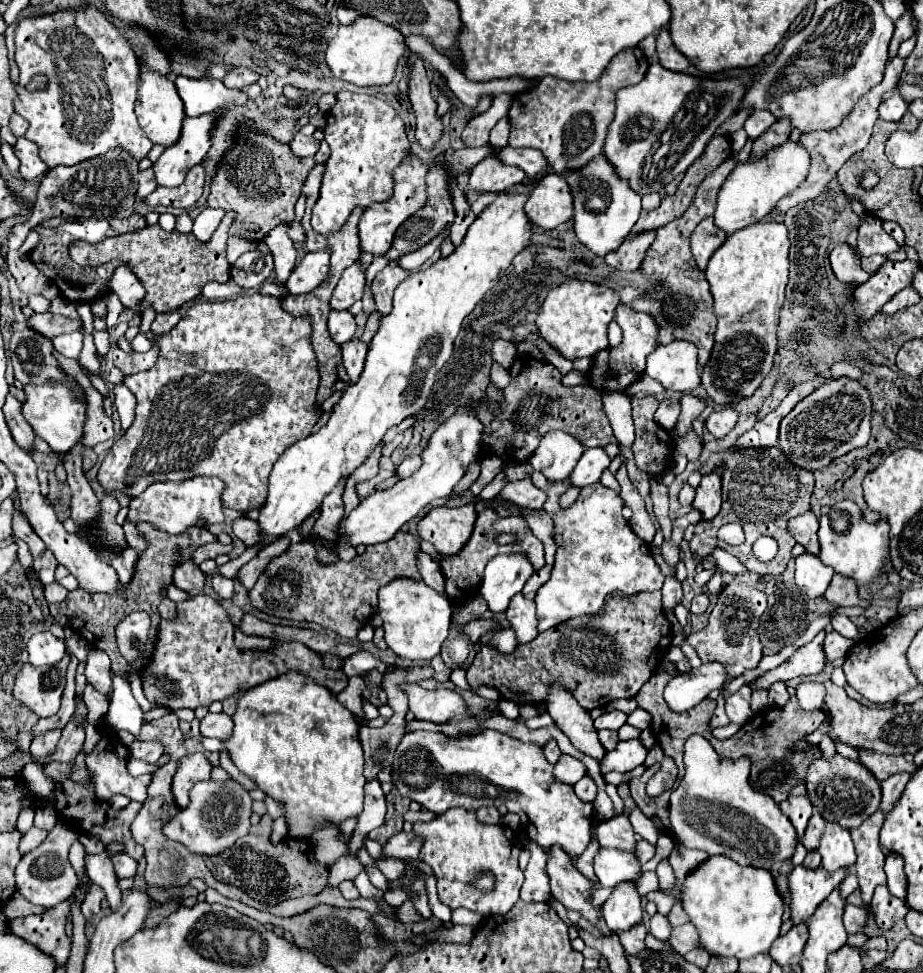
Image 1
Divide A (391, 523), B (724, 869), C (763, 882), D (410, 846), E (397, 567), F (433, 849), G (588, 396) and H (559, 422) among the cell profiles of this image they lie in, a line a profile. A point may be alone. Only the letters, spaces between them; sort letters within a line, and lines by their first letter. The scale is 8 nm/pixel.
A
B C
D
E
F
G H

